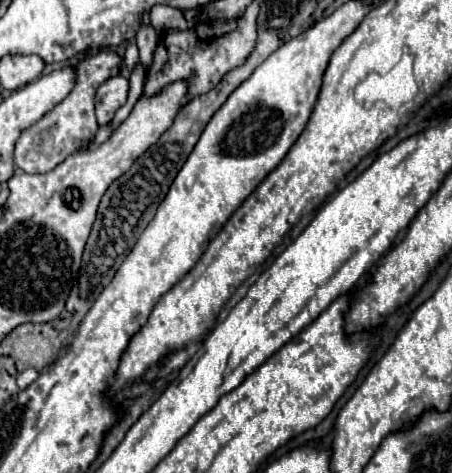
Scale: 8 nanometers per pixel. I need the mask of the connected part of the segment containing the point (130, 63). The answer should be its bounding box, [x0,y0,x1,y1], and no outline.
[123,40,139,72]

